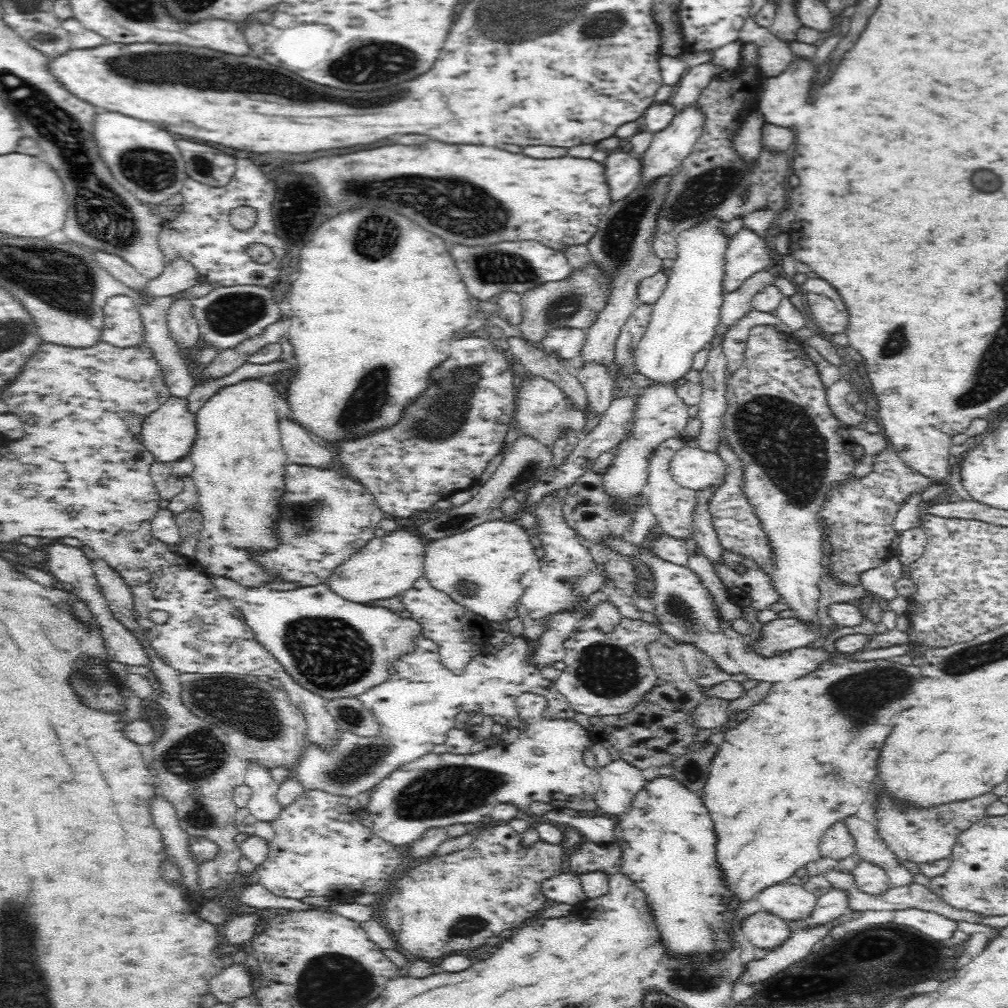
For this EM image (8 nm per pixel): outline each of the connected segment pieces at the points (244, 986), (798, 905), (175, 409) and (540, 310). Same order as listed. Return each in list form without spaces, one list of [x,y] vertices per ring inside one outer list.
[[[242,966],[222,967],[216,976],[211,976],[206,982],[210,996],[220,1002],[232,1000],[252,994],[252,986]]]
[[[786,880],[761,888],[754,897],[764,910],[784,920],[804,916],[815,901],[815,896],[806,891],[803,884],[791,884]]]
[[[168,397],[158,408],[142,415],[136,435],[139,444],[153,456],[154,461],[170,464],[187,454],[194,431],[193,413],[186,410],[185,399]]]
[[[596,260],[586,262],[582,268],[574,268],[561,279],[538,283],[520,295],[522,320],[518,328],[524,339],[540,342],[547,328],[572,327],[586,330],[594,324],[612,294],[613,276]]]

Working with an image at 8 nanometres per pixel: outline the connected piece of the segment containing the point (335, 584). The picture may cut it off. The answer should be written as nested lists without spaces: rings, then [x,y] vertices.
[[[398,529],[392,534],[380,538],[371,538],[361,546],[348,560],[342,561],[334,567],[321,584],[336,596],[366,604],[372,600],[382,600],[390,596],[398,596],[404,588],[410,588],[417,576],[423,575],[423,546],[424,542],[416,538],[411,532]]]

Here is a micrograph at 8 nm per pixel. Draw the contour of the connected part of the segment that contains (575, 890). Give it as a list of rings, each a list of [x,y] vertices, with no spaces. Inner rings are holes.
[[[564,870],[543,878],[537,889],[545,900],[554,900],[558,903],[566,902],[573,905],[585,898],[577,875],[566,873]]]

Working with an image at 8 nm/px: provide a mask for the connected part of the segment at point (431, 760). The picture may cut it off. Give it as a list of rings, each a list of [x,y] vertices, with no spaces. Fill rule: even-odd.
[[[525,693],[516,697],[515,709],[521,721],[520,734],[512,744],[504,744],[500,752],[494,752],[494,748],[486,748],[484,752],[474,754],[428,752],[390,769],[373,786],[366,805],[374,821],[374,832],[402,849],[427,830],[478,823],[488,816],[490,808],[498,804],[507,804],[524,814],[532,801],[547,802],[557,809],[596,810],[593,794],[599,788],[599,774],[594,767],[589,768],[584,764],[580,757],[583,748],[591,748],[593,745],[588,732],[574,720],[544,720],[540,717],[540,712],[544,710],[544,699],[536,694]]]

